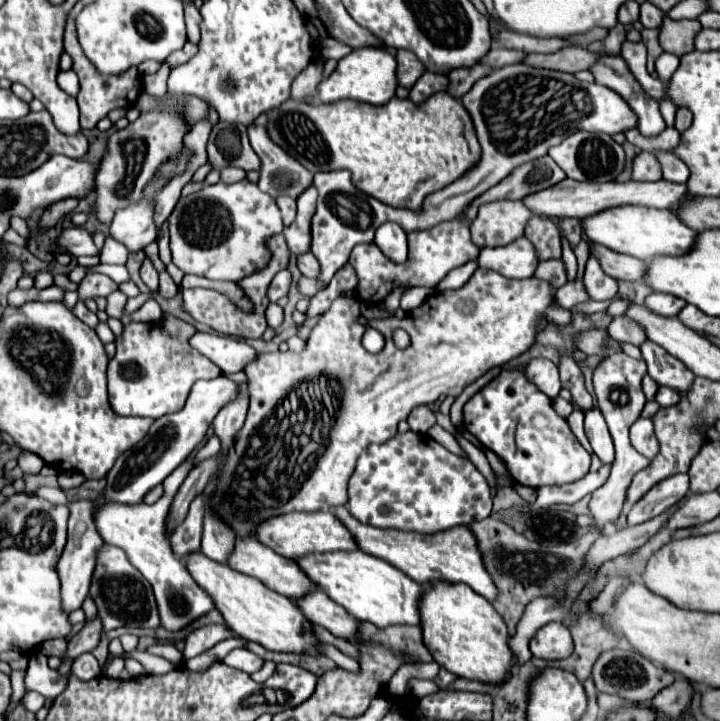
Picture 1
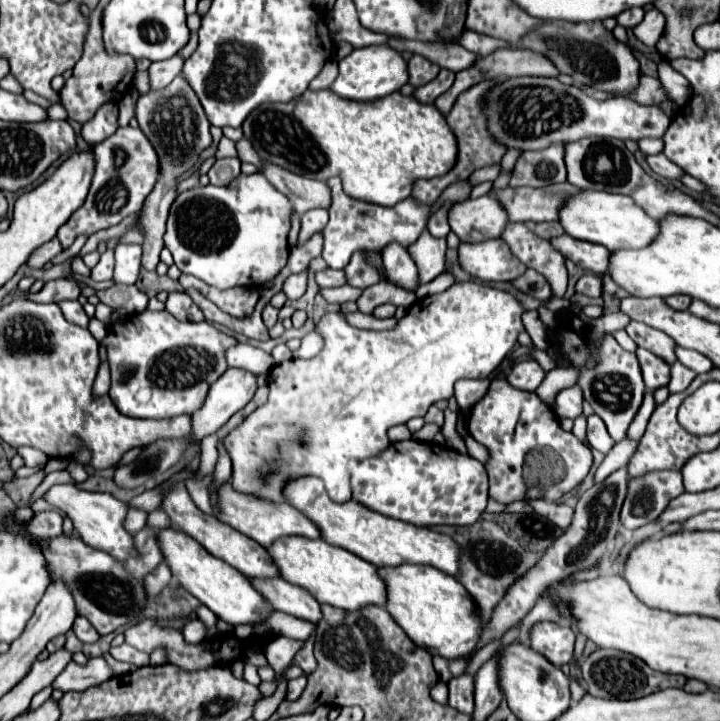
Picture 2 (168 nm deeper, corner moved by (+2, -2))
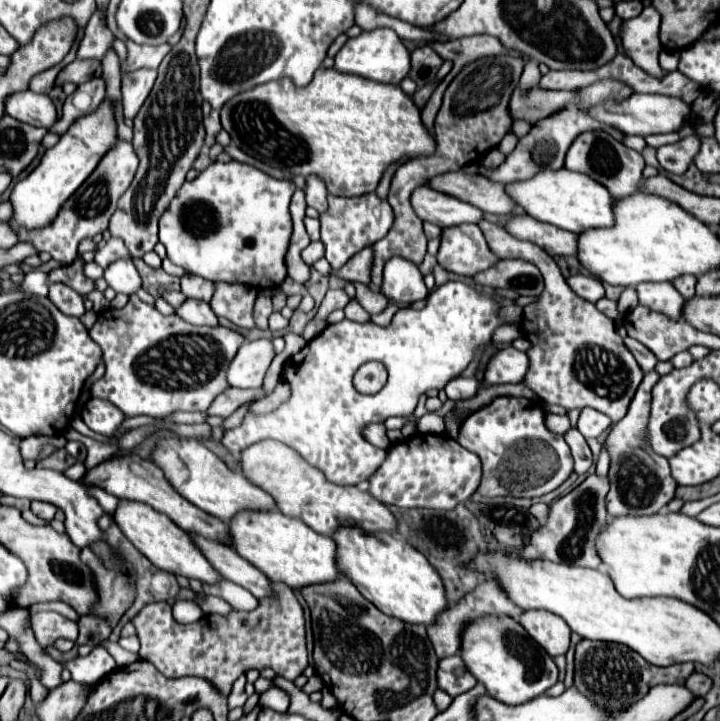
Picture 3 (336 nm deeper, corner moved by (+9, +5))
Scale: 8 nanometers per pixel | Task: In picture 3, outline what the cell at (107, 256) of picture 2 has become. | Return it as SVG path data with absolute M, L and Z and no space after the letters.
M110 237L110 239L106 241L106 245L96 253L96 259L94 259L94 261L96 261L100 267L104 267L104 269L106 269L112 261L118 261L120 257L128 257L128 259L132 259L122 239Z

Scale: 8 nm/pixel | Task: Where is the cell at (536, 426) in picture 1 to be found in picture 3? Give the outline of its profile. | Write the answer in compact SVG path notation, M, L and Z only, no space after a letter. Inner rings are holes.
M496 397L490 405L474 411L462 421L460 435L456 441L464 449L476 453L482 461L482 483L478 487L480 495L484 497L516 495L516 497L534 499L554 491L568 479L568 475L572 473L570 447L562 435L552 433L544 425L544 417L546 417L544 409L530 399ZM516 455L522 455L522 461L516 461ZM524 455L528 455L528 461ZM524 467L528 467L528 485L520 485L520 483L526 483ZM530 475L532 477L538 475L538 487L534 485L530 487Z

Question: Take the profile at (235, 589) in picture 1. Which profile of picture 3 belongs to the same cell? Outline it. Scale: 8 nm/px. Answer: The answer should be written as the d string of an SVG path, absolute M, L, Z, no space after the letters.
M120 501L116 511L114 511L114 521L122 529L122 533L128 537L128 541L144 553L156 567L170 571L174 575L184 575L184 577L196 577L202 583L216 583L222 577L214 571L214 567L208 563L208 559L200 553L200 549L192 543L188 533L182 529L176 529L176 523L172 523L168 517L162 513L156 513L152 507L138 503L138 501Z

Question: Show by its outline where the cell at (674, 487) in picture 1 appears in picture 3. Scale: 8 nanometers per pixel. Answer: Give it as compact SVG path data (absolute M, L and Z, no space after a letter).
M656 371L644 373L644 379L630 403L630 409L626 413L624 419L620 419L604 447L610 453L610 491L606 497L606 509L612 517L620 517L620 515L654 515L658 513L662 507L666 507L676 493L676 481L670 475L670 465L666 457L660 457L658 453L652 453L652 449L648 449L648 437L646 437L646 427L648 427L648 417L650 417L650 401L652 401L652 387L656 385L656 381L660 379L660 375Z

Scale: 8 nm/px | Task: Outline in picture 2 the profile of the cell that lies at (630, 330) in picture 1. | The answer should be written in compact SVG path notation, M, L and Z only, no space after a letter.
M629 322L625 326L625 332L633 338L633 342L657 356L661 356L663 360L667 360L669 364L675 362L675 352L673 352L673 346L675 342L661 330L655 330L643 322Z

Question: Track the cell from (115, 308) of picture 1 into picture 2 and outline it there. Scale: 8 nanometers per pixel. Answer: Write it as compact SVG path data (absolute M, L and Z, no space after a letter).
M115 284L107 290L95 292L99 302L109 306L111 310L125 310L129 314L143 312L147 308L147 296L139 292L135 286L125 286L125 284Z

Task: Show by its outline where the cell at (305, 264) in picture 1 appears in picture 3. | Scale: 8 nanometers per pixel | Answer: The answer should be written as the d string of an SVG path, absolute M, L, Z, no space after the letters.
M366 247L360 253L356 253L340 271L334 271L334 275L344 277L346 281L360 281L364 285L370 285L370 271L372 271L372 249Z

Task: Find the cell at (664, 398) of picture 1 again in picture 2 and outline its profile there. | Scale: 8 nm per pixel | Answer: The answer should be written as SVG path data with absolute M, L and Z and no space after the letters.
M675 362L671 366L671 382L669 382L667 388L669 388L671 394L677 394L677 392L685 390L691 384L693 378L695 378L695 374L689 368L685 368L681 362Z

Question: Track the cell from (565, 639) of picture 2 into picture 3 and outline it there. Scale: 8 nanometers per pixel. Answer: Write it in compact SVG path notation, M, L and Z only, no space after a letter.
M524 611L520 623L552 657L564 655L570 647L570 627L550 611Z

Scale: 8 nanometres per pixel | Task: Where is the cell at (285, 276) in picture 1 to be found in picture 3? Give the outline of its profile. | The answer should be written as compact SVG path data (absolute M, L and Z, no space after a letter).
M316 241L316 243L310 243L304 251L302 251L302 259L308 261L308 265L312 265L314 261L322 259L324 257L324 243L322 241Z

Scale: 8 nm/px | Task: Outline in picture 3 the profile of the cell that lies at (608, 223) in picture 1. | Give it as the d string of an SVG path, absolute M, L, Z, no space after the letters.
M544 169L544 173L536 173L536 177L530 177L528 181L514 181L506 185L508 195L512 201L516 201L518 207L522 207L530 217L552 223L560 229L580 233L590 227L612 227L614 225L614 213L612 213L612 201L614 197L608 193L604 185L590 179L584 173L568 171L568 169Z

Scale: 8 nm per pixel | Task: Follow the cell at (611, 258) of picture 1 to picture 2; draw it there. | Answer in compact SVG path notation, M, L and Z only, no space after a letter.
M563 234L559 238L553 238L551 244L565 258L573 260L583 270L589 270L589 272L595 272L595 274L607 274L611 252L607 248L603 248L601 244L593 244L593 242L585 242L585 240L575 240L575 238L567 236L567 234Z

